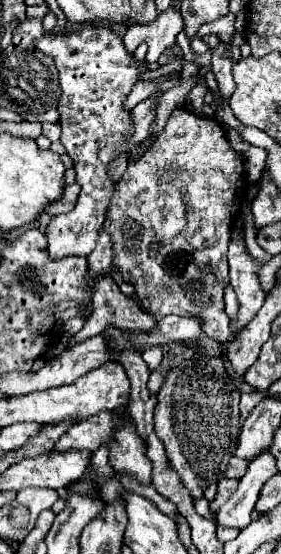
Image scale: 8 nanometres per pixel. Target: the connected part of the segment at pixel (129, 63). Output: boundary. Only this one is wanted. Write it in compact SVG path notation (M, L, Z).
M82 27L66 35L44 35L36 47L50 55L58 67L62 99L58 105L62 137L60 143L74 161L76 181L82 187L76 207L66 215L54 215L46 227L48 257L52 261L62 257L86 257L94 249L98 231L104 225L108 205L114 195L114 183L108 177L108 163L114 155L126 151L132 131L130 113L124 111L124 99L138 81L138 73L146 67L136 63L124 49L122 39L106 27Z

